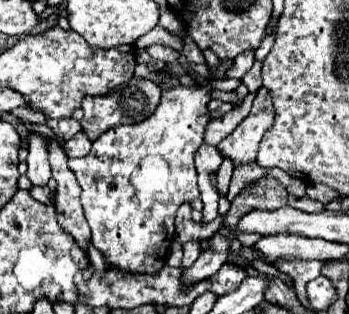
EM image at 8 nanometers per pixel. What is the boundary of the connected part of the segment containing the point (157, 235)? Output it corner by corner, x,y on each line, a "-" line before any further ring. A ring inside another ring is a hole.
178,86
178,88
164,90
162,92
162,100
160,100
156,112
148,120
144,120
140,124
132,124
132,126
114,126
108,132
104,132
96,142
92,142
90,154
86,154
82,158
70,158
68,160
68,166
76,174
76,180
78,180
80,188
82,188
82,206
84,206
86,220
88,220
88,224
92,228
92,246
102,252
102,256
106,258
108,266
112,266
116,270
122,270
122,272
128,272
128,274
152,274
152,276
158,274
160,268
164,266
168,248
170,248
170,244
174,240
174,218
176,218
178,206
184,204
184,202
192,202
194,198
200,198
200,190
198,190
198,184
196,184
194,154
196,154
198,146
202,144
204,130
206,130
206,124
208,124
208,114
210,114
208,108
206,108
208,102
210,102
210,88
204,88
204,86
198,86
198,88

